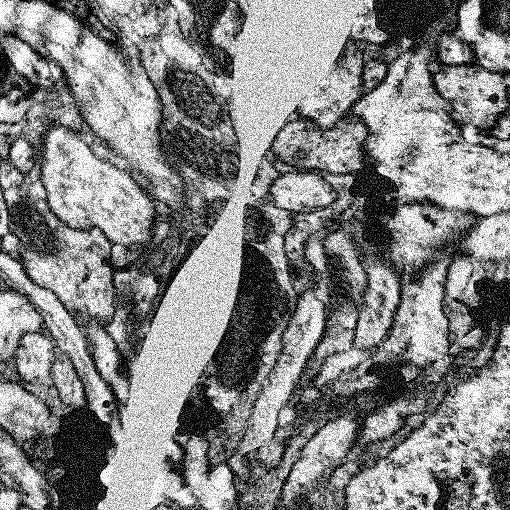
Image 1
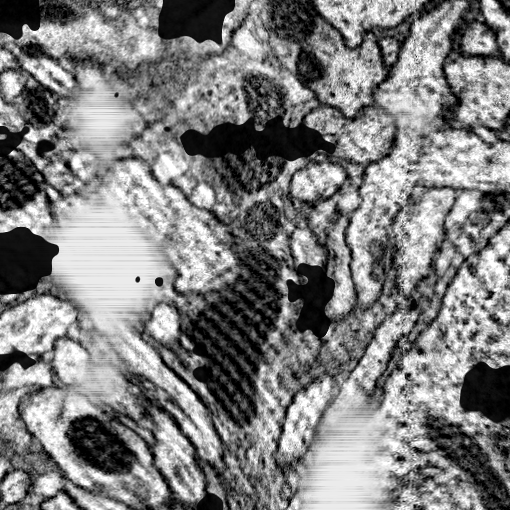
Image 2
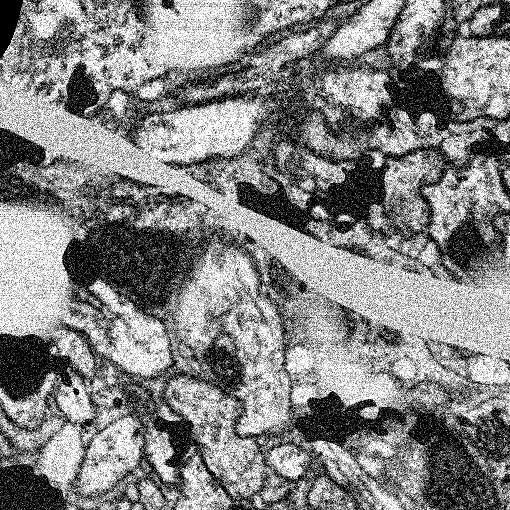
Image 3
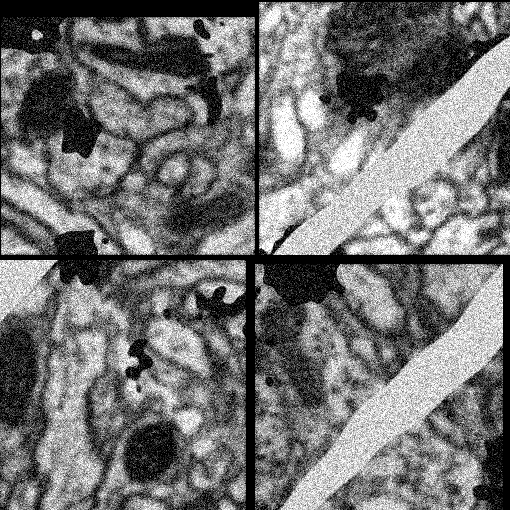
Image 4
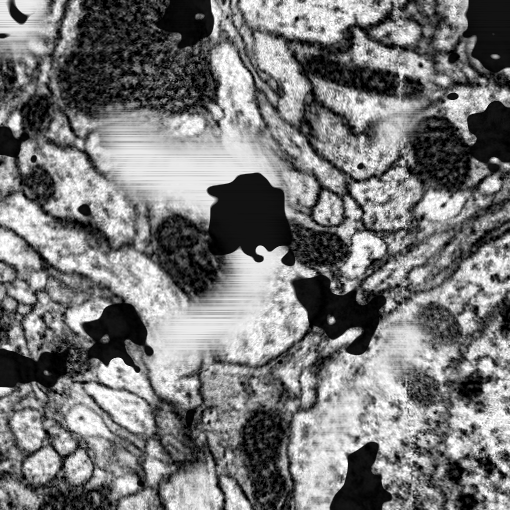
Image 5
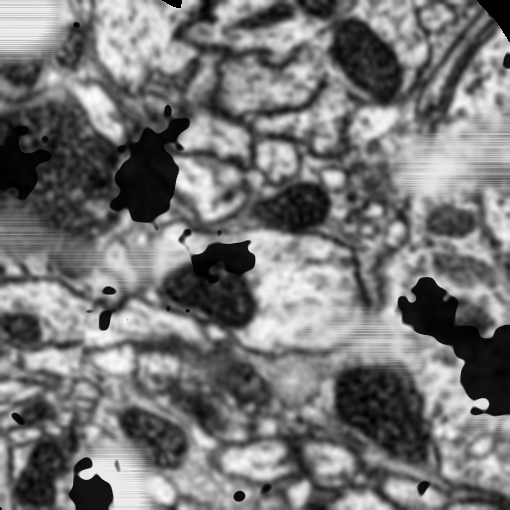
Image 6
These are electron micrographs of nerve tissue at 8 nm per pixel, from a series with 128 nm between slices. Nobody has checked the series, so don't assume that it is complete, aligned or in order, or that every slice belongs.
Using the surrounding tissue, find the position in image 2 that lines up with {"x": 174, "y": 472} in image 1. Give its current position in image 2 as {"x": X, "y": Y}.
{"x": 185, "y": 481}

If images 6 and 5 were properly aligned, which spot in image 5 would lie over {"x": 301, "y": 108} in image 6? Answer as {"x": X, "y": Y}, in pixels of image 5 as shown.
{"x": 365, "y": 181}

